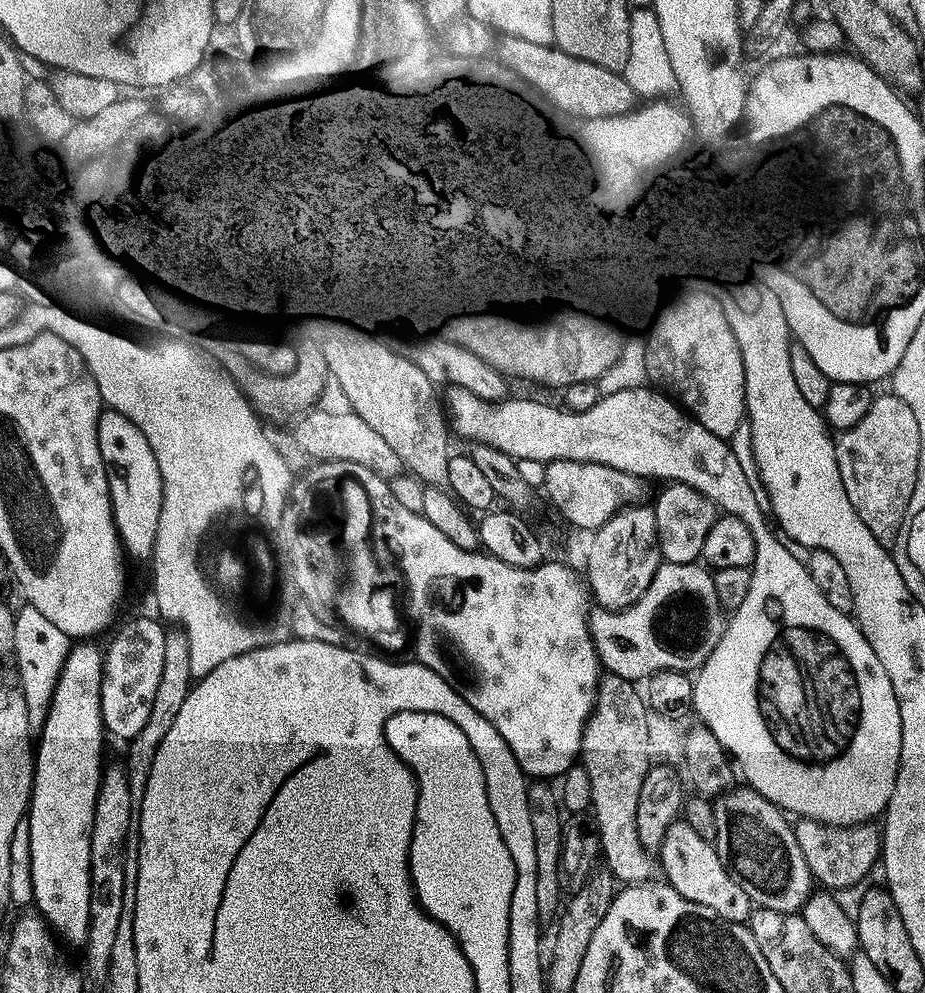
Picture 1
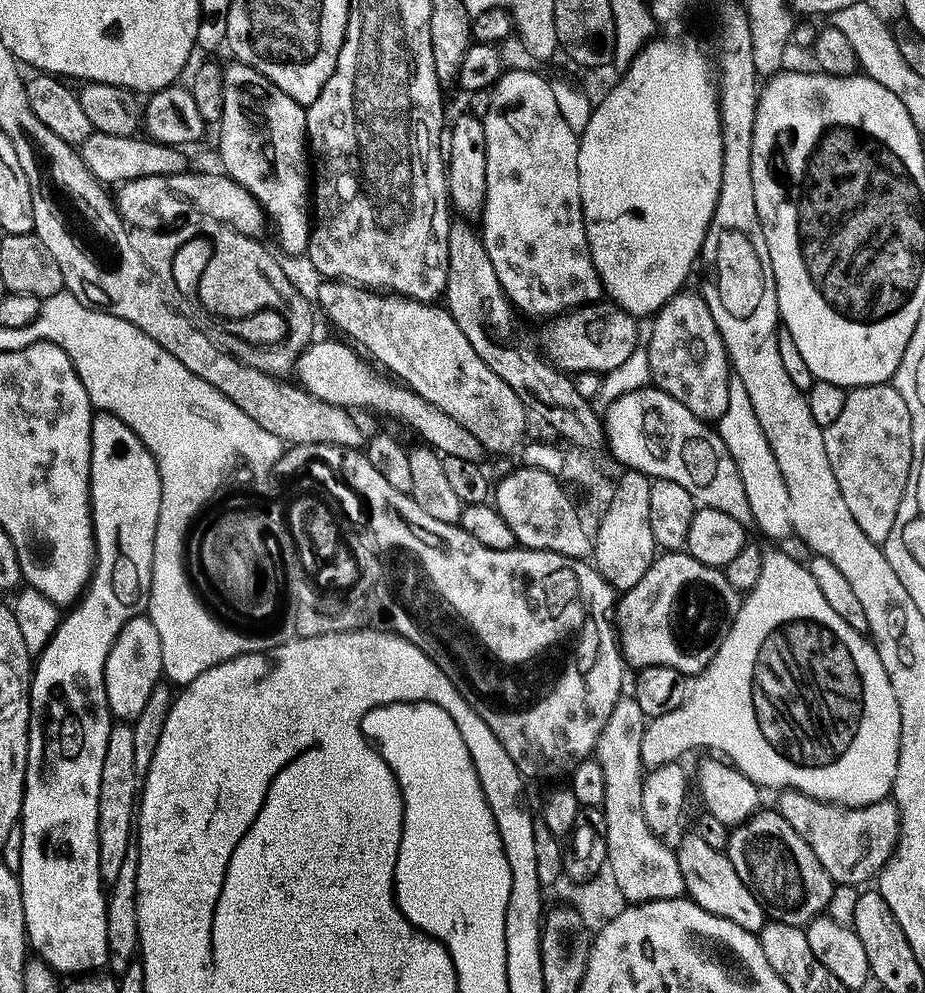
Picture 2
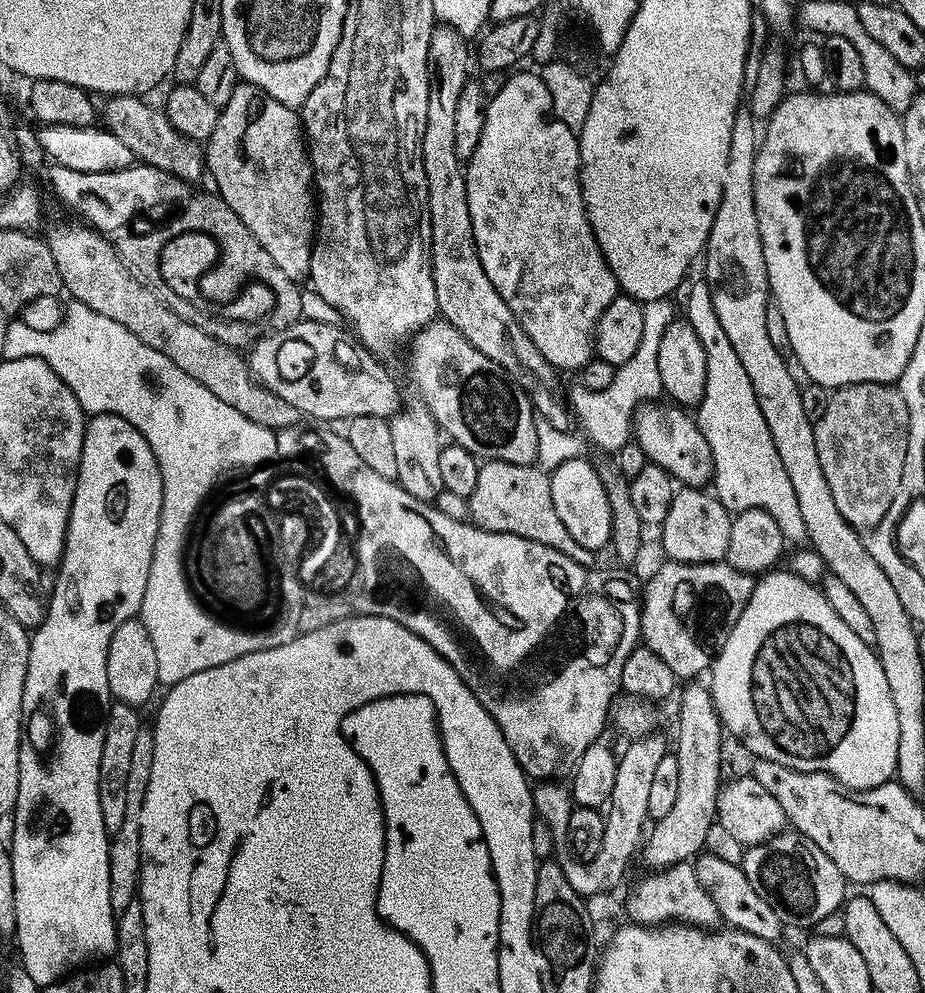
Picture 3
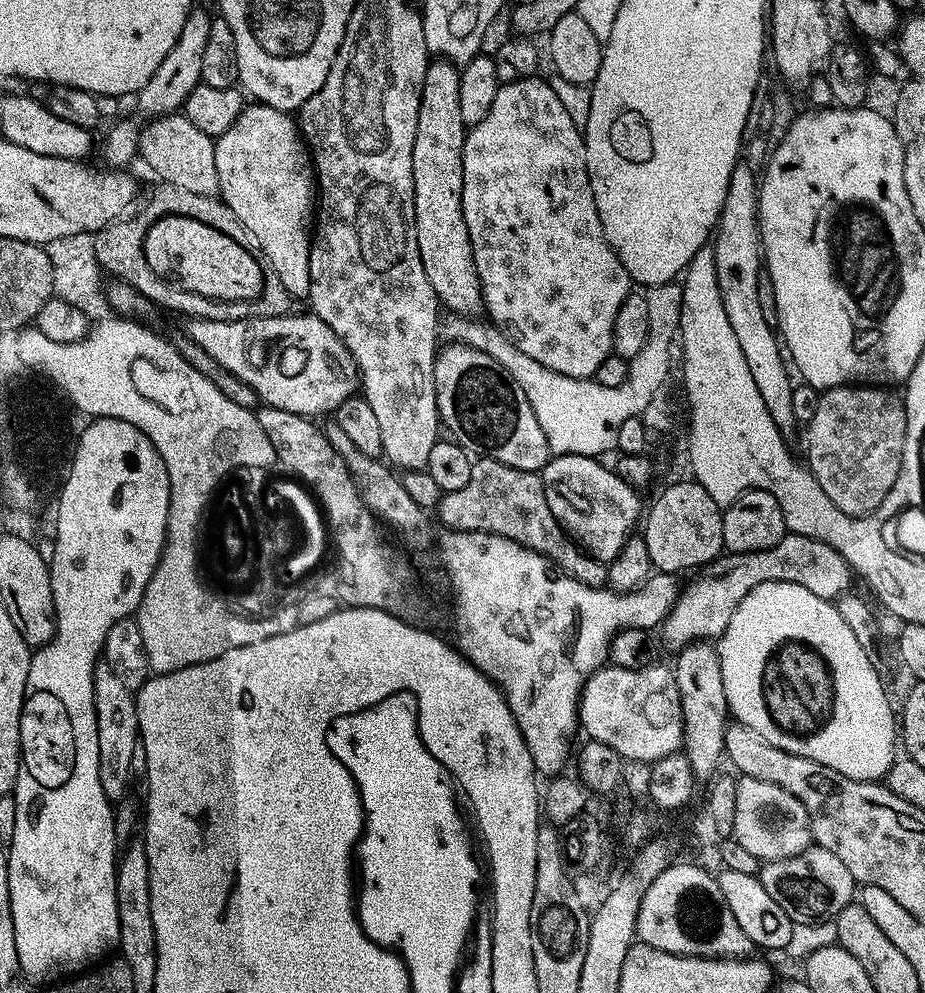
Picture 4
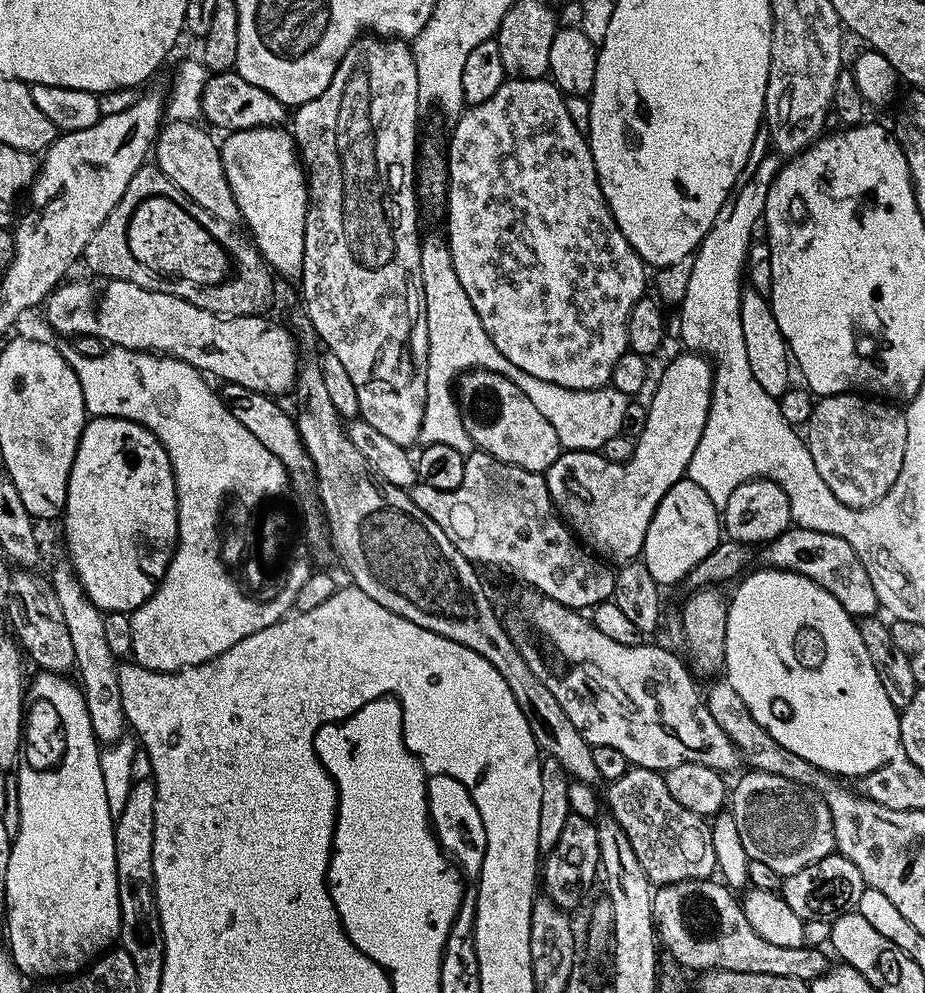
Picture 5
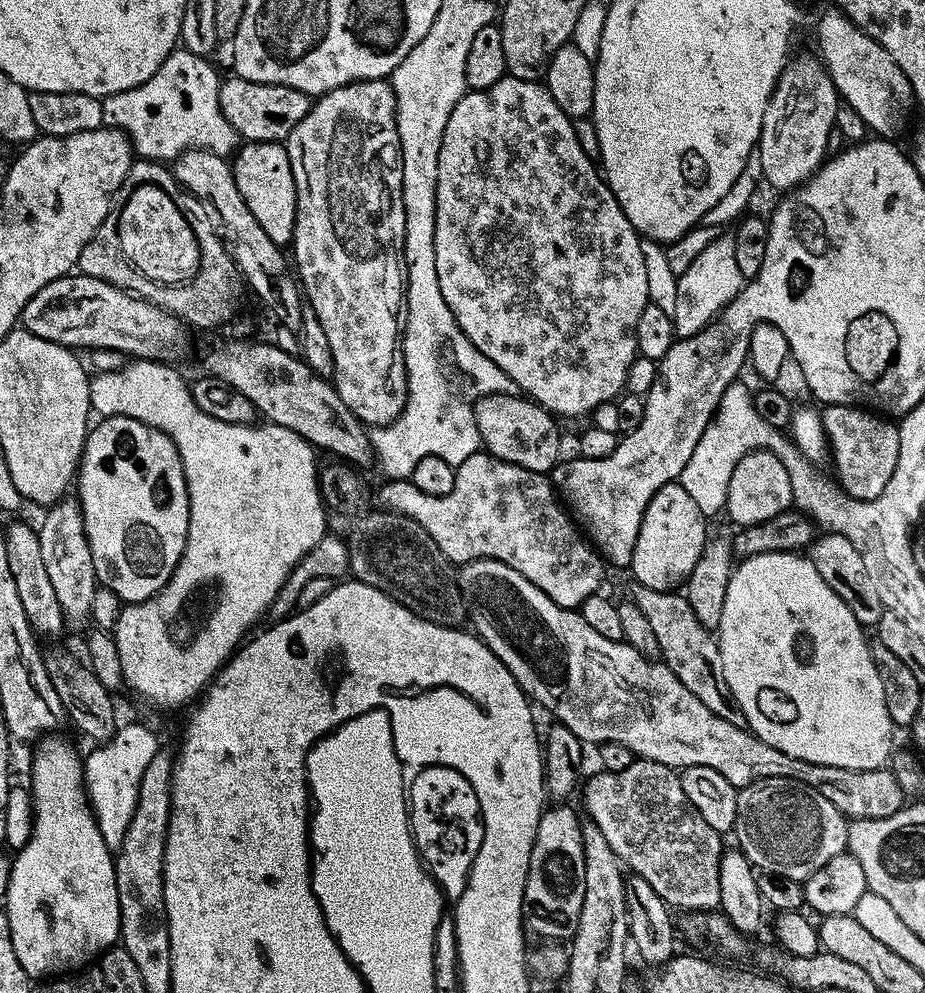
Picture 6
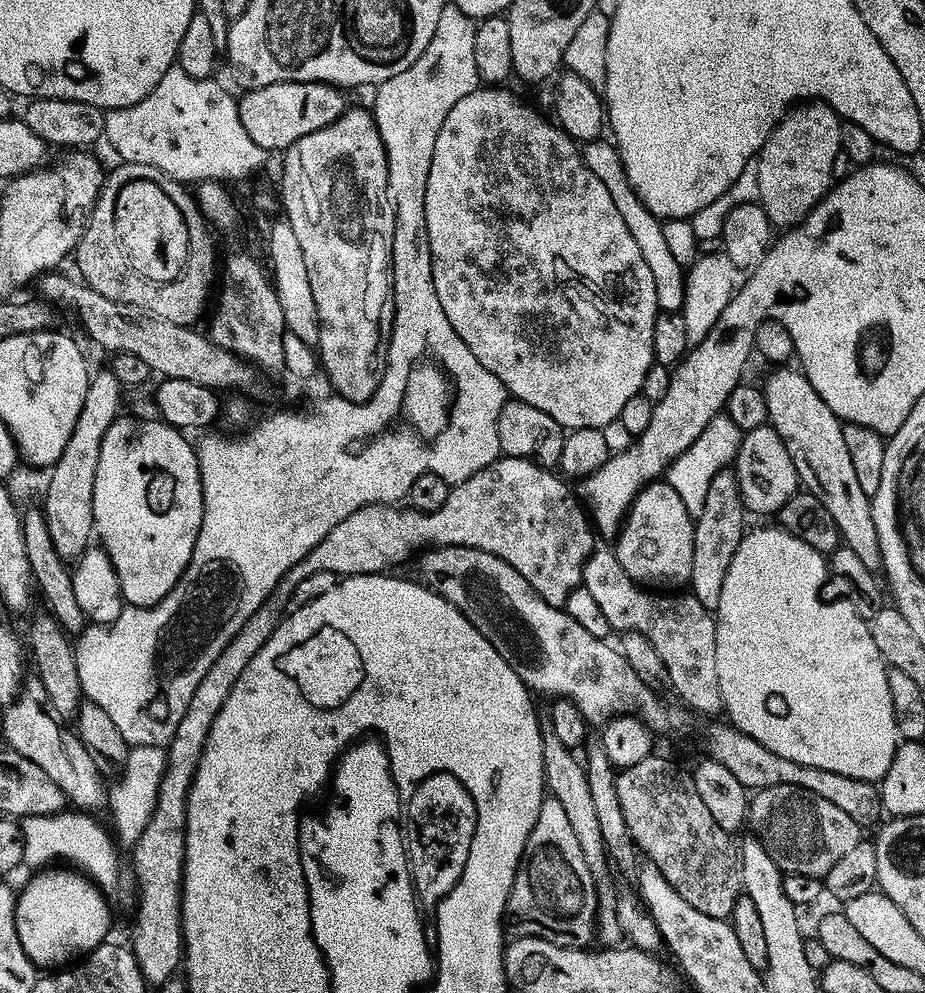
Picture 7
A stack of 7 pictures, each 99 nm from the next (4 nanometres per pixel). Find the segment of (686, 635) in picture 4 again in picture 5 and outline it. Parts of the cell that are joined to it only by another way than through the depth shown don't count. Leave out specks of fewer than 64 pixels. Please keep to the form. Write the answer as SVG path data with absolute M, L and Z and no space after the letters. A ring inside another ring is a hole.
M795 526L788 527L770 543L763 545L758 552L758 560L764 568L779 568L782 572L793 572L813 580L822 590L834 594L838 602L854 618L877 615L878 601L874 586L866 574L854 548L834 534L822 534L822 530L806 530Z

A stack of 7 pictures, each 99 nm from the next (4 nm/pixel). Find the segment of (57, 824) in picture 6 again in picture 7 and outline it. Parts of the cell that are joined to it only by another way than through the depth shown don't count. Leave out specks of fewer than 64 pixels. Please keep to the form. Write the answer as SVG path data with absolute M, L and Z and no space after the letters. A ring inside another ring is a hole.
M48 866L37 871L36 876L16 897L16 929L22 942L22 950L40 970L56 970L77 958L83 957L99 944L109 939L108 927L112 924L112 912L104 901L105 893L83 871L68 866Z

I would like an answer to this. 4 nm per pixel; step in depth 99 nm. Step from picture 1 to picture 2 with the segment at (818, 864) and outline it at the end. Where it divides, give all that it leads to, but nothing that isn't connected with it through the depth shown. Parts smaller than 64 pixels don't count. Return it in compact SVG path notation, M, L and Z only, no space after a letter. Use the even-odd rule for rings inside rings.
M784 790L779 793L775 807L798 830L802 842L814 850L814 858L822 862L822 870L830 874L830 878L837 885L840 884L864 884L868 879L875 877L883 868L884 863L892 856L896 849L896 840L900 837L900 815L896 809L895 800L879 800L873 804L867 804L861 808L843 808L840 804L827 804L825 800L815 800L801 792Z

